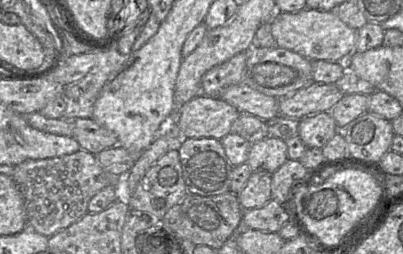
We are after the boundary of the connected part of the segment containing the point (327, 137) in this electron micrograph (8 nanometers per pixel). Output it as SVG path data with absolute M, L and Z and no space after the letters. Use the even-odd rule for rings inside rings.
M319 112L299 121L298 136L307 148L323 149L339 132L330 112Z

